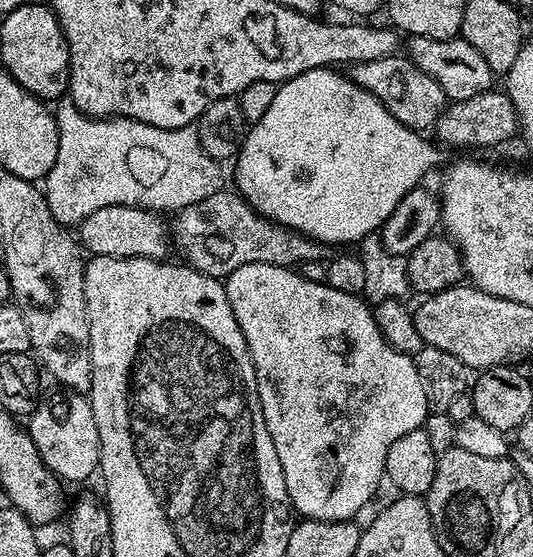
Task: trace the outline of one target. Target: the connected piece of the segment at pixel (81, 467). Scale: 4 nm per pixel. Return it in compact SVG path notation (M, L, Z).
M68 389L61 390L59 393L61 395L45 394L41 398L27 420L26 430L28 436L34 441L42 461L56 474L57 479L65 484L80 483L83 479L90 478L91 475L95 476L100 466L98 425L94 425L94 409L87 394L73 393Z

